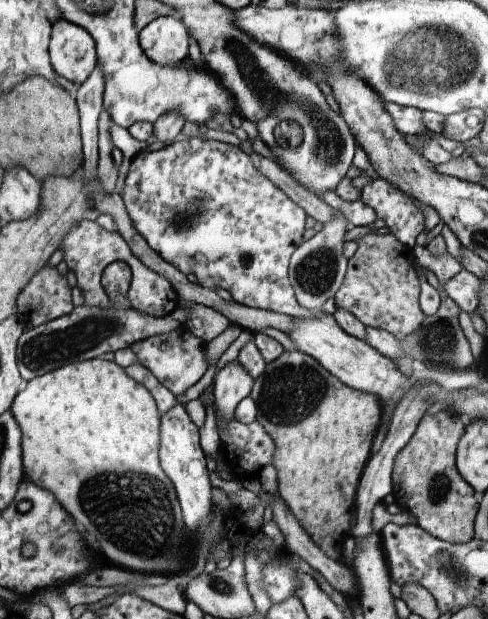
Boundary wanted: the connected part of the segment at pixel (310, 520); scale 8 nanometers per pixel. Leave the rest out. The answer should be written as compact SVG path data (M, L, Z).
M284 350L279 357L266 363L265 371L255 379L251 397L257 406L256 420L272 435L277 445L277 453L274 454L272 465L276 467L278 473L279 494L301 524L301 527L310 535L310 538L325 552L328 558L340 561L344 564L344 547L346 542L352 540L352 517L356 512L357 492L360 489L361 477L364 476L365 468L375 454L374 441L377 439L378 429L381 429L383 407L382 399L372 393L363 390L353 389L334 376L329 370L320 364L313 356L303 353L301 350Z

